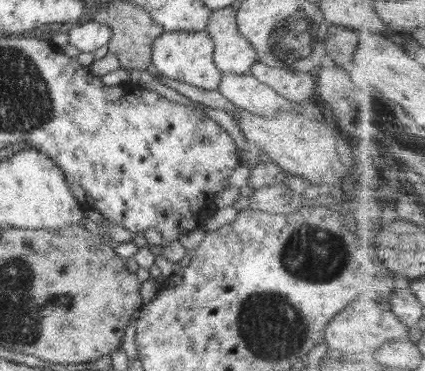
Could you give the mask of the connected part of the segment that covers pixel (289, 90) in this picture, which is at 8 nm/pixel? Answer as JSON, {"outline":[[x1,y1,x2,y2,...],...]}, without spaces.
{"outline":[[257,61,250,74,291,101,315,103,315,78,309,72,271,67]]}

